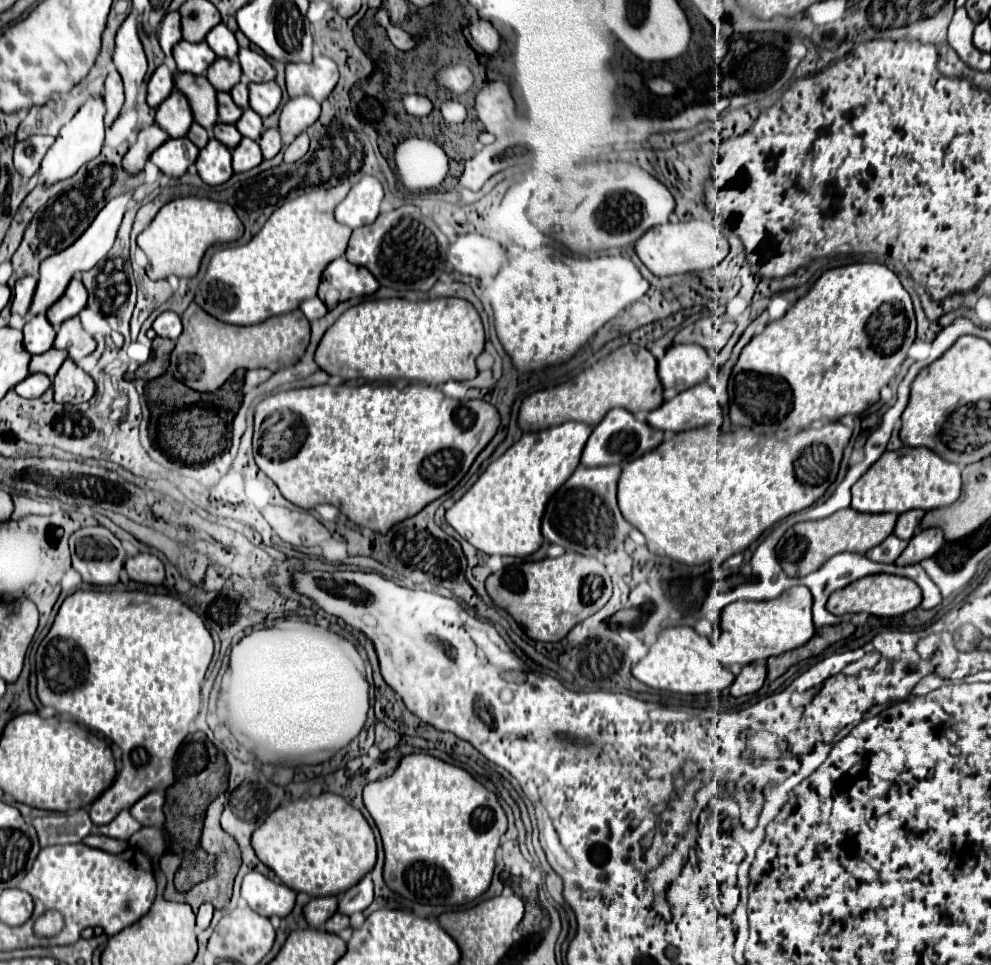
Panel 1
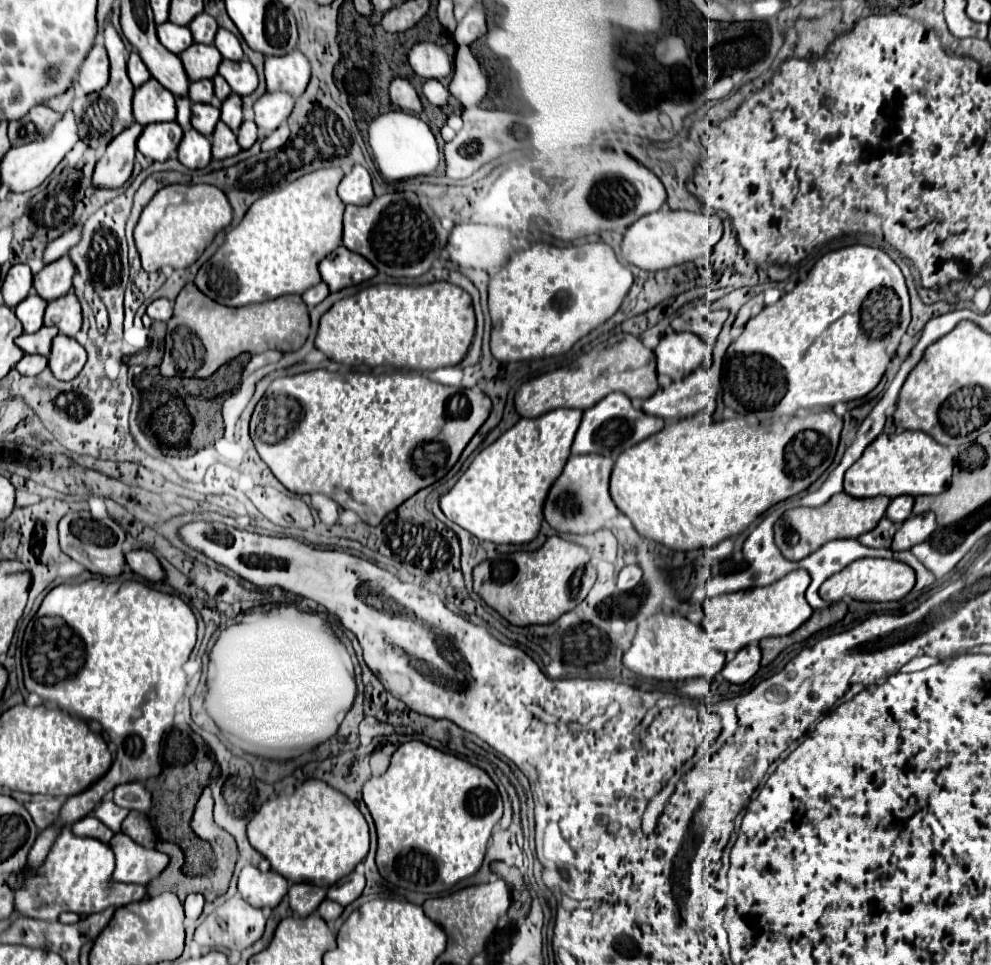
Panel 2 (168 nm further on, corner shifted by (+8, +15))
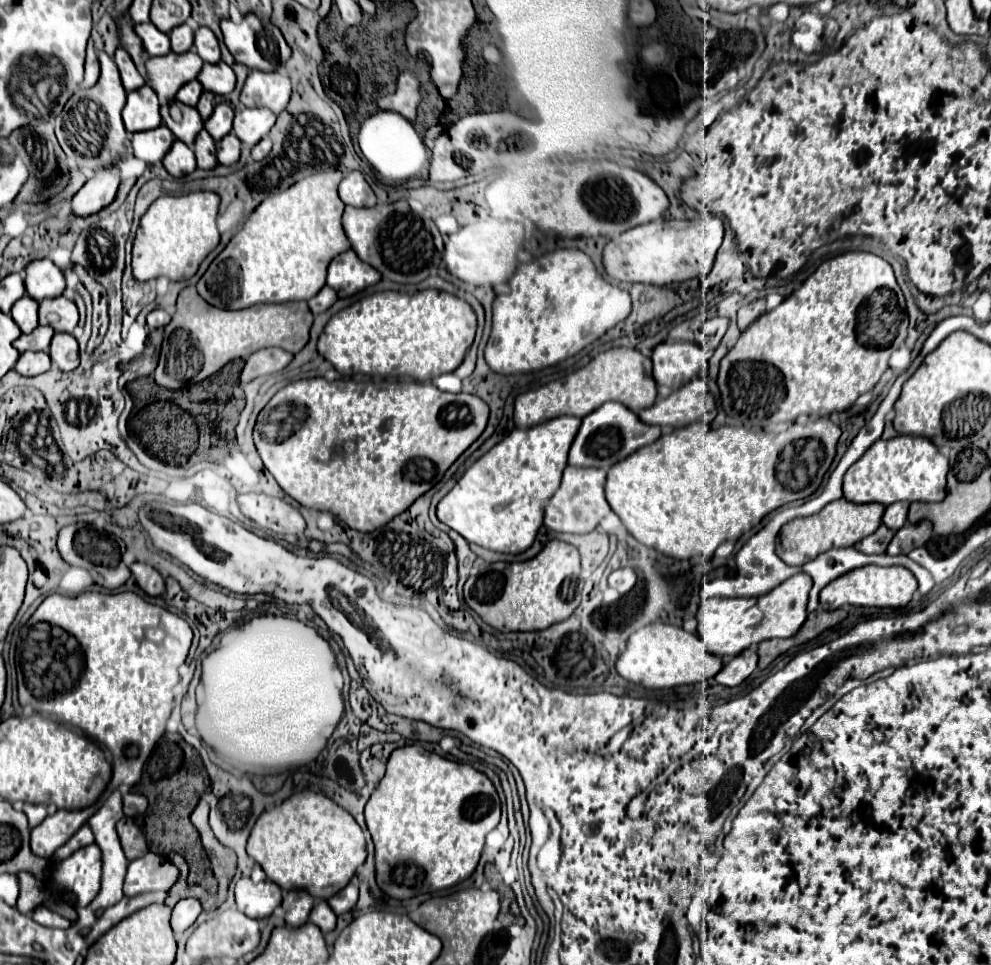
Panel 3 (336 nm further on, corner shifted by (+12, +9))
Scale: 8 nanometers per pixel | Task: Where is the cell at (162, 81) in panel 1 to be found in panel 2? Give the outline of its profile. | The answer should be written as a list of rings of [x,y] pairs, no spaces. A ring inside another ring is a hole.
[[[132,51],[132,53],[130,53],[130,59],[128,59],[128,77],[130,77],[130,81],[132,81],[134,87],[140,87],[142,83],[146,83],[146,81],[150,79],[150,73],[148,73],[148,69],[144,67],[144,63],[142,63],[142,59],[138,57],[136,51]]]

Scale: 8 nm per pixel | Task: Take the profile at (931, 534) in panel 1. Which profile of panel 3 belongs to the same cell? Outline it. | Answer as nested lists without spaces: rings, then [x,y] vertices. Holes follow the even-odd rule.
[[[906,523],[890,541],[888,555],[908,555],[912,549],[922,547],[932,537],[932,523]]]

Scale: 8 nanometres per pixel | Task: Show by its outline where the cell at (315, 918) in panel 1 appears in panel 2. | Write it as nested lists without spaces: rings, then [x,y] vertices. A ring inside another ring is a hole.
[[[298,883],[288,889],[288,899],[290,899],[290,909],[296,915],[308,917],[318,909],[320,901],[326,899],[326,889],[312,883]]]

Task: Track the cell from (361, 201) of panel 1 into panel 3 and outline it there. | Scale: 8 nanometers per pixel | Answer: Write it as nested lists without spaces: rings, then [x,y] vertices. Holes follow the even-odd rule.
[[[352,171],[342,179],[342,183],[338,187],[338,195],[346,205],[352,205],[352,207],[376,205],[374,191],[370,189],[370,185],[366,183],[366,179],[360,171]]]

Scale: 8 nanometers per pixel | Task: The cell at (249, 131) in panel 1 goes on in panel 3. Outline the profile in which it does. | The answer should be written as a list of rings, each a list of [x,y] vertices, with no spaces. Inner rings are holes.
[[[216,105],[210,119],[204,123],[204,129],[216,141],[220,141],[224,135],[228,135],[232,131],[232,119],[234,119],[234,111],[228,105]]]

